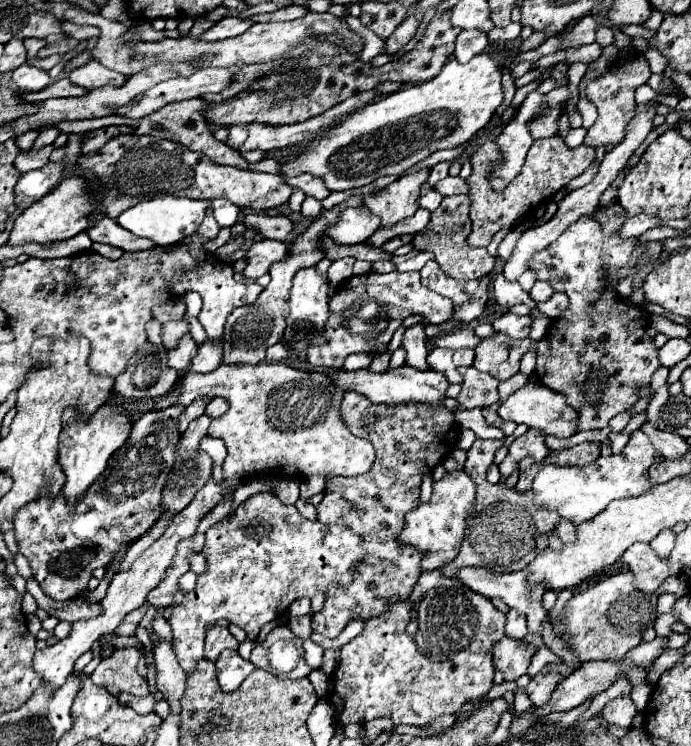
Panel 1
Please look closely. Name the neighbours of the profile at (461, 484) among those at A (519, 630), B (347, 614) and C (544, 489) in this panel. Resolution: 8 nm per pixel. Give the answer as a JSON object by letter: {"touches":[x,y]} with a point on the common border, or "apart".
{"A":"apart","B":{"touches":[408,543]},"C":"apart"}

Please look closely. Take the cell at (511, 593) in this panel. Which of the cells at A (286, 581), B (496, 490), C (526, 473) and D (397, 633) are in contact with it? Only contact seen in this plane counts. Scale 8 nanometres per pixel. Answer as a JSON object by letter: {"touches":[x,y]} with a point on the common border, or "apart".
{"A":"apart","B":{"touches":[475,566]},"C":"apart","D":{"touches":[472,589]}}

